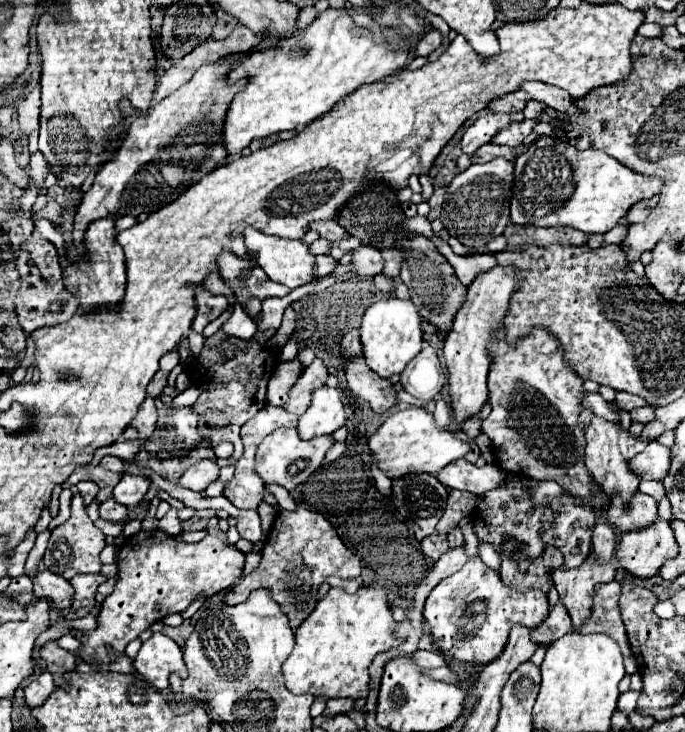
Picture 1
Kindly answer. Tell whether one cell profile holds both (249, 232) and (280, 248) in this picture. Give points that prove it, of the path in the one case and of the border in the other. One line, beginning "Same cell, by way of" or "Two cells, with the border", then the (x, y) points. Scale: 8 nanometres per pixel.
Same cell, by way of (265, 242)

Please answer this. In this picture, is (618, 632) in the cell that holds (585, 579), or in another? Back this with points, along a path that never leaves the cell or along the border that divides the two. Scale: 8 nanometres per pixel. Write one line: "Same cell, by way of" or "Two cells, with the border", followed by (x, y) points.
Two cells, with the border (573, 628), (578, 628), (583, 623), (583, 620), (590, 616), (595, 586), (618, 579)

